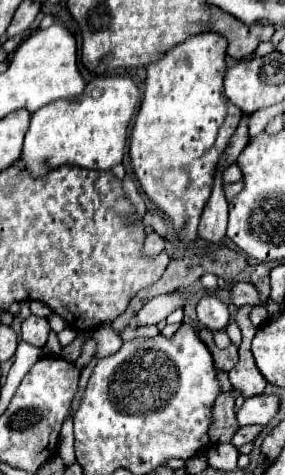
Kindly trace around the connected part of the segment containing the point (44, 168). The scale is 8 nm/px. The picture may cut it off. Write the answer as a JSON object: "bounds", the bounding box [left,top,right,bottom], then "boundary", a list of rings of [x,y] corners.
{"bounds":[19,77,141,177],"boundary":[[[97,77],[91,83],[87,83],[87,87],[79,99],[53,101],[53,103],[41,107],[31,117],[31,125],[25,135],[23,153],[21,153],[21,161],[19,161],[21,167],[25,167],[33,177],[43,177],[61,165],[77,165],[83,169],[111,169],[111,167],[115,167],[123,159],[127,125],[135,113],[139,99],[141,99],[141,93],[129,77]]]}

